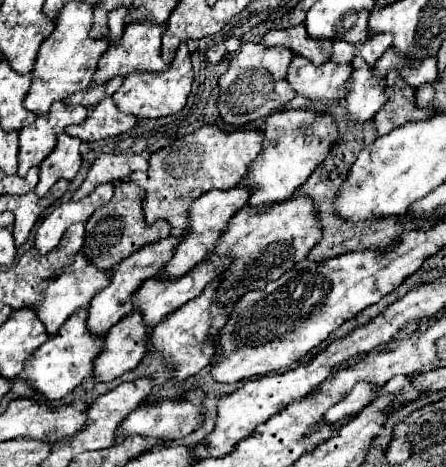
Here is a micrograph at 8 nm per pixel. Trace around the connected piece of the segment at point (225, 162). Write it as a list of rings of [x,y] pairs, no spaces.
[[[202,126],[200,130],[176,140],[172,146],[166,146],[158,152],[154,152],[148,160],[150,168],[146,172],[134,172],[130,176],[130,182],[138,184],[144,190],[144,198],[142,198],[142,210],[144,210],[144,218],[148,224],[154,224],[158,220],[166,220],[172,226],[172,236],[182,234],[182,226],[186,226],[186,206],[190,206],[190,202],[198,196],[202,196],[204,192],[210,190],[230,190],[234,186],[238,186],[238,182],[242,180],[242,174],[246,174],[246,166],[250,166],[250,162],[260,154],[262,148],[262,132],[260,130],[238,130],[238,132],[224,132],[216,126]]]

